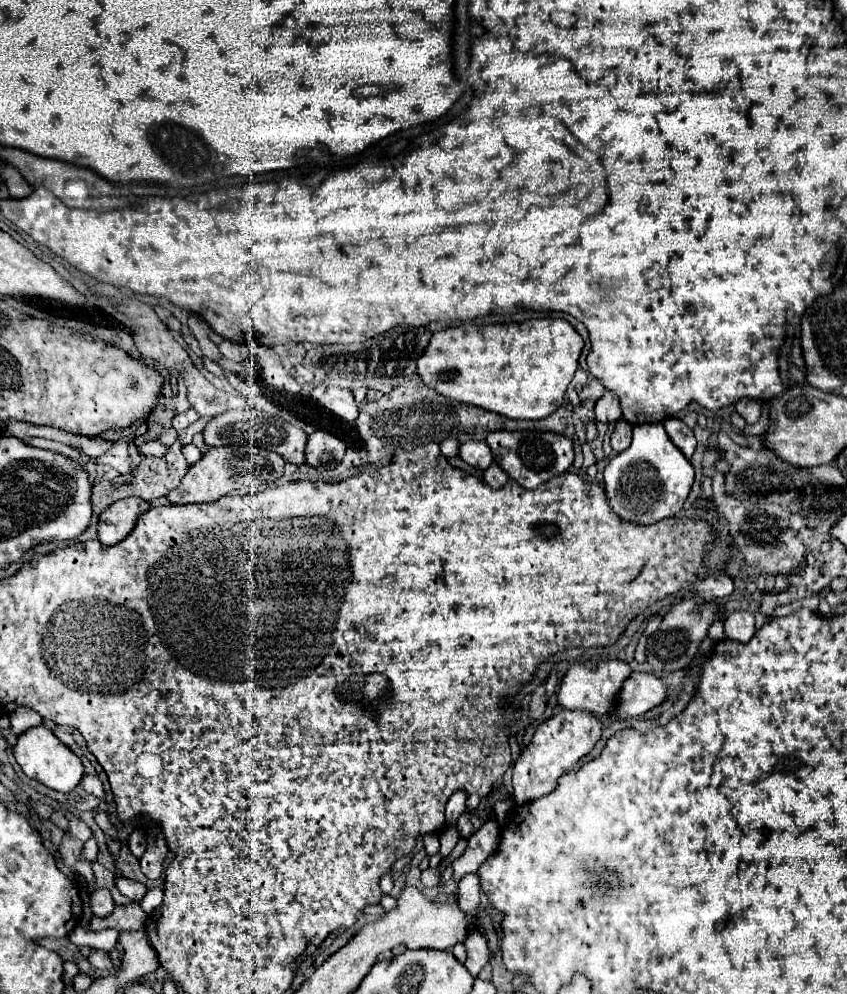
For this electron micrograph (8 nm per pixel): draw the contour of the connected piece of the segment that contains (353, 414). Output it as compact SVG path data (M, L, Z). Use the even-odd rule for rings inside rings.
M319 385L319 387L313 389L311 397L345 421L357 419L357 403L355 403L353 393L349 389Z

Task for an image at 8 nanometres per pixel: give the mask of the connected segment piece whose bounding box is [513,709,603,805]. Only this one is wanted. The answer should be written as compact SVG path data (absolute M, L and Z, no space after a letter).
M559 711L551 719L543 721L531 743L525 747L521 757L513 767L513 799L517 805L531 803L547 793L551 793L557 785L557 779L571 769L579 759L583 759L595 743L601 739L603 725L601 721L589 711Z

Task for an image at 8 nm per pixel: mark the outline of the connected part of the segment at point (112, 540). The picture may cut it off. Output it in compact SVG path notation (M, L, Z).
M127 497L115 501L99 515L99 523L97 523L99 541L103 545L115 545L123 541L133 531L139 515L143 515L149 509L151 505L139 497Z

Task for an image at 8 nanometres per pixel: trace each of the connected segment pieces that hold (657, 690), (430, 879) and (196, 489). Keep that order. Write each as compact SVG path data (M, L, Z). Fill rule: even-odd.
M633 673L621 691L619 719L629 719L647 713L667 699L667 685L653 673Z
M429 867L421 873L421 883L423 883L425 887L437 887L437 885L441 883L440 879L441 875L438 868Z
M233 445L229 447L211 447L201 461L197 461L195 465L191 465L191 471L185 475L185 479L181 481L179 487L175 487L167 499L173 505L187 505L187 503L213 503L219 497L255 485L255 483L273 483L283 475L283 457L273 453L273 451L265 451L265 449L245 449L245 447L237 447L233 449Z

